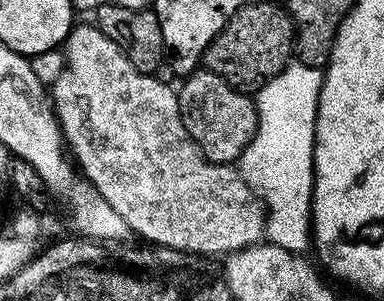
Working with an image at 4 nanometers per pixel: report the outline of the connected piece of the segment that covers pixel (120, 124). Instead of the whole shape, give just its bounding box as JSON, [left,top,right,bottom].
[49,22,268,257]

